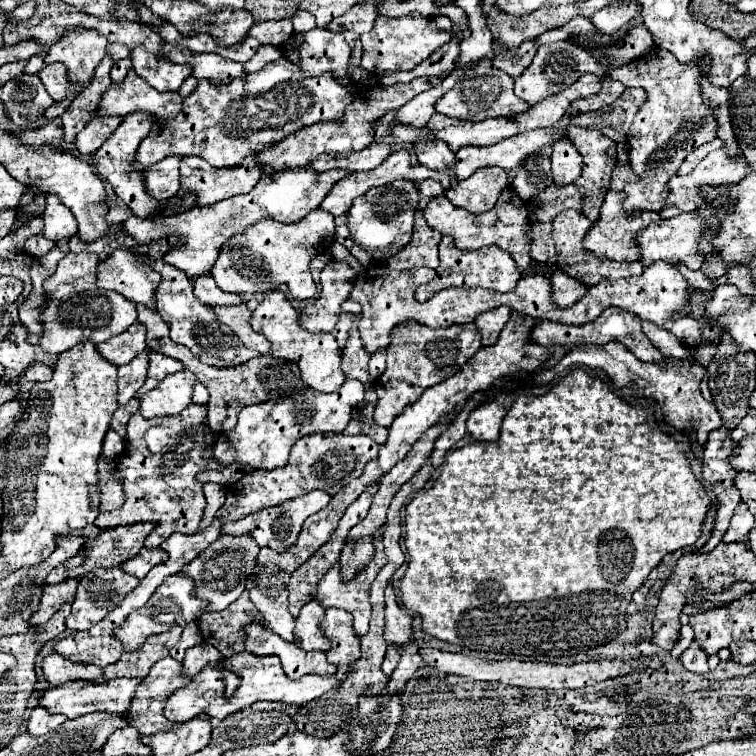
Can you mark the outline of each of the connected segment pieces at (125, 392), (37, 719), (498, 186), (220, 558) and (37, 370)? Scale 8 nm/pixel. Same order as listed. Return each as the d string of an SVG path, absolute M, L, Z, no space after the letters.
M142 351L136 355L128 365L118 367L118 403L128 403L136 391L144 385L144 379L148 375L148 359L150 351Z
M40 705L32 709L30 719L26 721L26 729L30 735L44 735L52 729L56 729L60 723L64 723L64 715L48 715L48 711L44 711Z
M482 167L468 179L460 181L458 187L448 189L446 197L456 205L472 213L488 211L496 205L500 193L510 185L510 175L500 167Z
M220 535L210 547L206 547L200 555L196 555L192 563L186 563L182 573L194 579L196 595L200 599L210 601L208 611L222 611L224 607L234 603L246 589L246 581L248 575L252 573L252 565L256 565L258 551L260 547L256 541L252 541L250 535L240 535L240 537Z
M34 363L24 371L28 381L48 381L52 377L52 369L46 363Z

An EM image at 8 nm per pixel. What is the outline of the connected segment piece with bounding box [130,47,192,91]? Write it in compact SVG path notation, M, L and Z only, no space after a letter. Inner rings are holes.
M136 47L136 51L132 51L130 57L134 71L158 91L178 91L182 81L188 75L192 75L192 69L188 65L162 61L156 55L144 51L144 47Z

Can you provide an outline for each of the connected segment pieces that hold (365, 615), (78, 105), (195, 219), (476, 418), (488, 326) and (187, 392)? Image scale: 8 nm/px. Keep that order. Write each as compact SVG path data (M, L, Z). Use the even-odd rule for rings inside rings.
M382 529L374 535L374 545L376 545L374 559L352 581L342 583L340 575L338 575L340 565L334 565L318 583L316 599L320 601L320 605L322 607L340 607L340 609L348 611L354 617L354 631L358 637L368 633L368 621L370 621L368 589L370 589L370 583L374 581L378 569L386 563L386 555L384 555L384 547L382 547Z
M104 55L104 59L100 61L100 67L96 67L96 71L94 71L92 83L88 87L84 87L84 91L80 91L80 95L72 99L72 103L64 111L64 115L60 115L60 121L62 121L64 131L66 131L64 133L64 143L72 145L76 135L90 121L88 115L92 115L92 111L98 107L100 95L110 85L110 69L112 69L112 65L114 65L114 59L110 55Z
M312 167L286 169L286 171L274 173L270 177L262 177L256 183L256 187L246 195L234 195L234 197L228 197L228 199L218 201L214 205L194 207L190 211L170 215L170 217L154 215L154 217L140 219L140 217L132 215L124 221L124 229L126 229L128 235L132 235L136 239L138 245L148 245L148 243L160 241L160 239L170 237L170 235L180 237L180 245L170 249L168 253L164 253L162 259L166 263L174 265L176 269L182 269L188 275L188 279L194 281L200 275L210 275L212 263L216 263L216 259L220 255L220 247L232 235L238 235L240 231L244 231L246 227L250 227L252 223L256 223L262 217L264 219L266 217L276 219L276 221L282 221L282 223L300 221L310 211L318 209L318 205L322 203L326 193L332 189L332 185L336 181L340 181L344 175L346 175L344 169L330 169L330 171L324 171L324 173L312 171Z
M488 401L476 407L466 421L470 435L476 441L496 441L500 435L500 425L504 415L506 415L506 409L498 401Z
M502 305L502 307L498 307L498 309L486 311L486 313L482 313L482 315L476 317L474 323L476 323L476 327L478 327L480 335L482 335L482 343L484 343L484 345L496 343L502 327L504 327L506 321L510 319L510 313L512 313L512 309Z
M188 369L164 377L156 389L140 399L140 415L150 419L158 415L180 413L192 401L194 383L196 377Z

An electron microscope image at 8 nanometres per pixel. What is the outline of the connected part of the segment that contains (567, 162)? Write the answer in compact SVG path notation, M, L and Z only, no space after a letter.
M562 139L552 147L550 161L552 161L552 177L558 187L570 185L580 177L582 159L568 139Z

